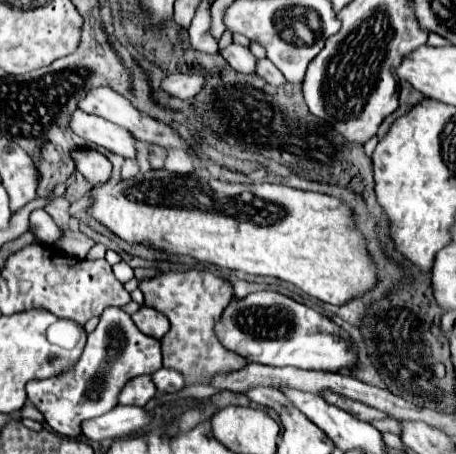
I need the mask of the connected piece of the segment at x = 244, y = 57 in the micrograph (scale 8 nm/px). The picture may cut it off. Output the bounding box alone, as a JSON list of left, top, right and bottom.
[221,43,257,73]

